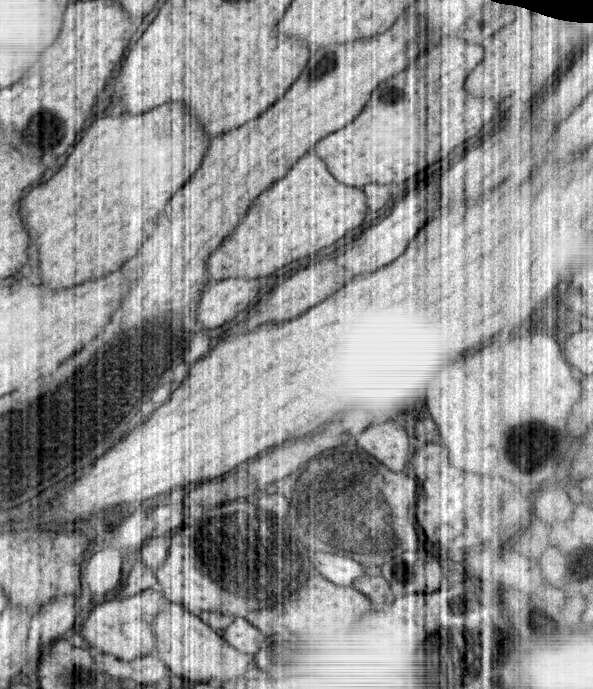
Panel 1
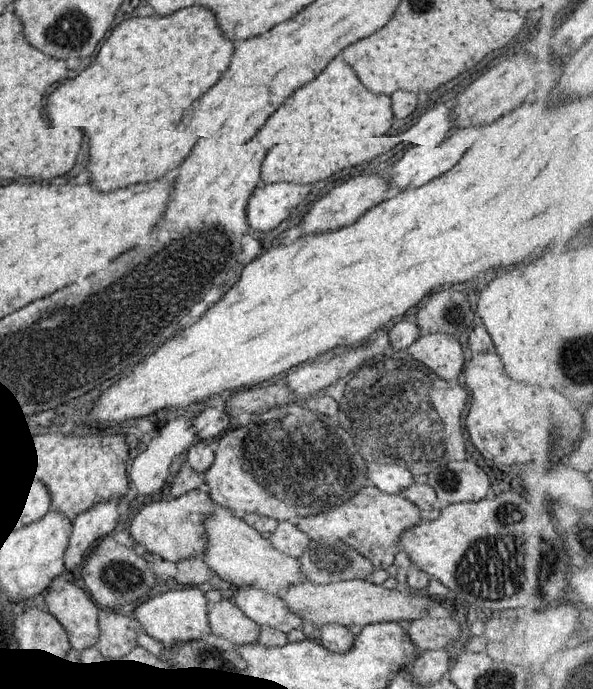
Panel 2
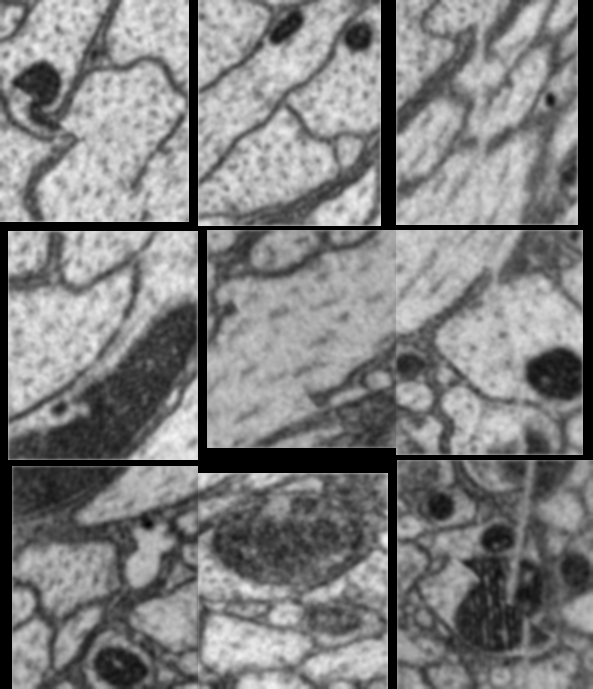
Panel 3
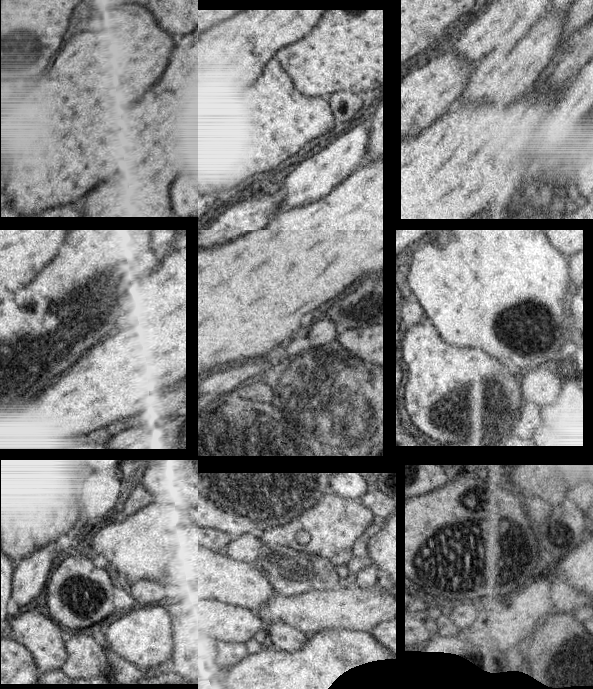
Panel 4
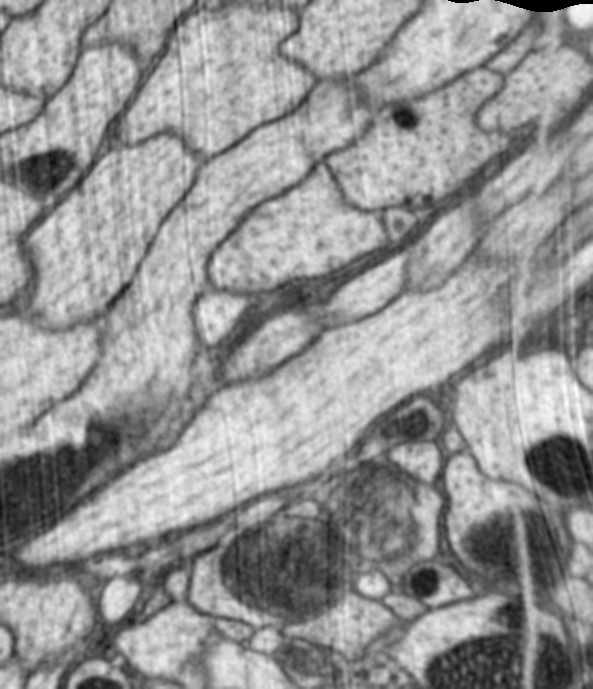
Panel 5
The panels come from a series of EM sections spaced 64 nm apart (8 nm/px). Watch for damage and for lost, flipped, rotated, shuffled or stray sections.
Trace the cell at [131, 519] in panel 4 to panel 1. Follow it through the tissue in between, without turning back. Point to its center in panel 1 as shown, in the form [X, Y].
[122, 629]

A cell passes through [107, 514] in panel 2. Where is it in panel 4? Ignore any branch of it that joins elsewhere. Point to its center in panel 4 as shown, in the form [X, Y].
[30, 575]

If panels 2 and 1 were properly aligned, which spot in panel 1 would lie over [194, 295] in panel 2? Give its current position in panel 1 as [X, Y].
[141, 395]

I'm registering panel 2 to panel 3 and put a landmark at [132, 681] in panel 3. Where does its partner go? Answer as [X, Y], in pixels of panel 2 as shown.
[132, 591]

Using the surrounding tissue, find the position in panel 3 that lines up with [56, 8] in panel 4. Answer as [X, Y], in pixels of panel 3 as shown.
[70, 47]

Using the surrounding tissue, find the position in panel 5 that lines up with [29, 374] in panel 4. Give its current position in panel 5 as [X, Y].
[69, 487]

